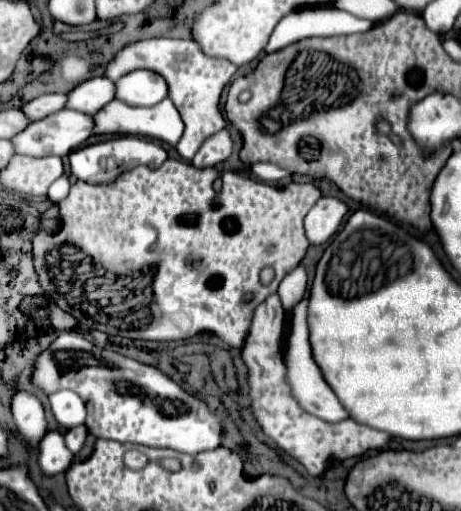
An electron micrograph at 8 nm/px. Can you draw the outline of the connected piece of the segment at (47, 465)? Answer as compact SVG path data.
M51 431L45 435L45 439L39 443L39 469L45 477L51 477L55 473L63 473L74 456L71 455L71 451L65 447L65 441L63 441L63 435L57 433L57 431Z

